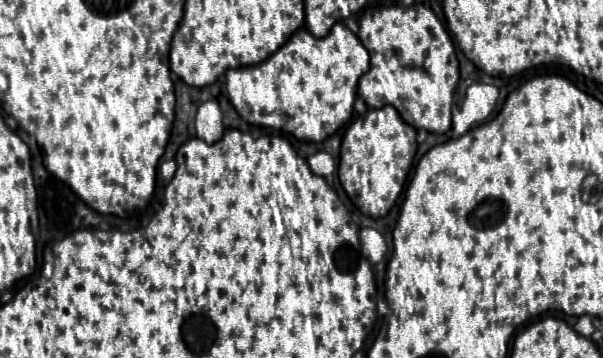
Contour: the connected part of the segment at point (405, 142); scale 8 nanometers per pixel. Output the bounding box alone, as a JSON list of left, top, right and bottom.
[339,106,417,218]

